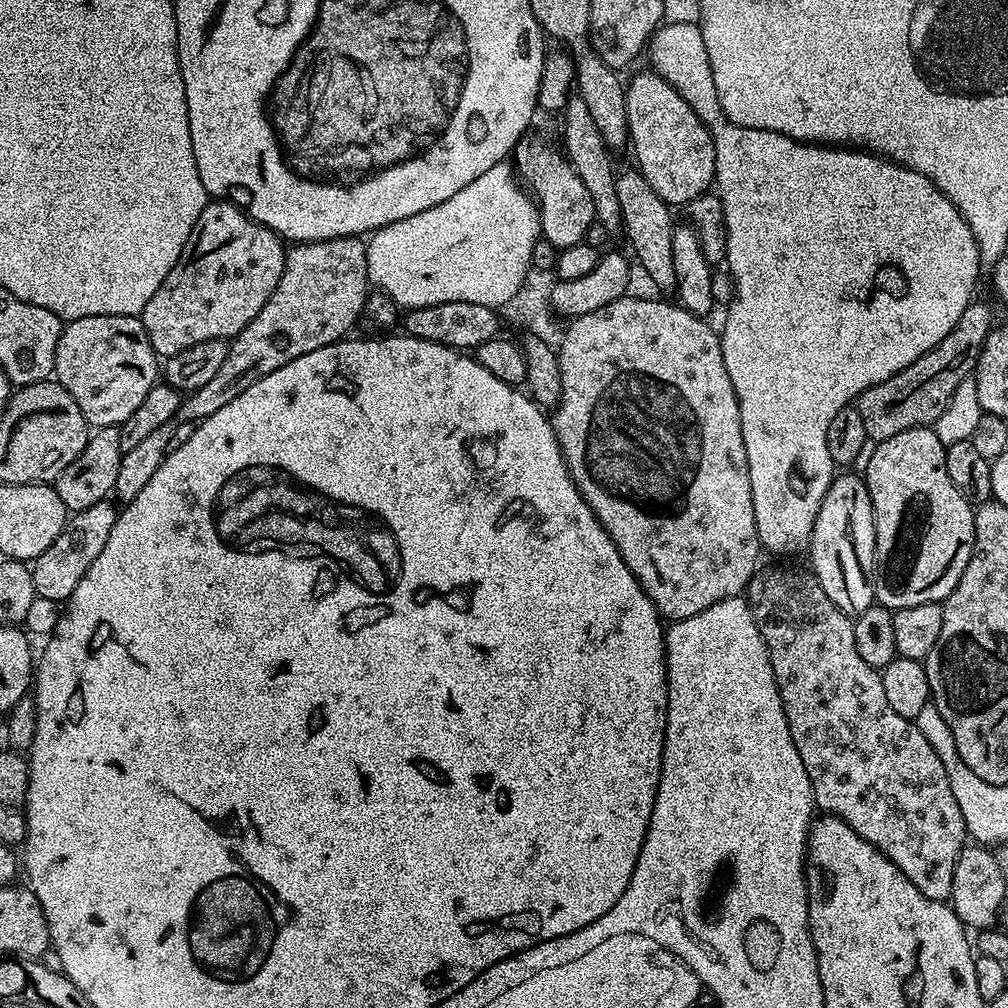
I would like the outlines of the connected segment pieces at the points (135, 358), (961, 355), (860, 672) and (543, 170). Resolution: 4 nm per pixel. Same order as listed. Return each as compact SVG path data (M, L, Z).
M91 316L67 321L61 327L54 354L54 379L68 391L74 402L78 402L78 410L82 410L93 429L124 424L158 382L158 357L144 329L143 319L140 316Z
M973 302L968 305L962 318L954 322L954 330L950 330L950 334L946 334L946 338L942 338L934 350L922 354L922 358L906 366L906 370L886 378L886 382L866 389L854 406L862 414L868 438L879 442L894 438L894 434L902 430L932 426L946 410L958 384L973 375L976 359L993 328L987 306Z
M761 567L752 575L746 589L746 599L750 610L754 614L754 622L762 634L762 638L768 643L768 653L770 662L774 666L774 678L778 682L778 694L782 698L782 706L786 710L786 722L790 726L790 738L794 738L794 746L798 746L798 755L802 757L802 766L806 766L806 774L810 778L812 787L812 799L815 807L821 813L830 816L839 816L845 820L853 830L866 842L873 844L926 898L931 900L942 900L945 902L952 899L952 887L954 886L954 866L960 857L960 851L966 847L966 837L968 831L962 818L962 810L958 810L958 802L954 799L954 790L950 790L950 778L946 778L946 766L942 766L942 758L934 754L934 746L926 742L926 737L922 730L918 730L915 722L902 718L890 707L890 701L886 698L882 678L877 669L872 668L858 654L854 646L854 620L849 613L843 612L830 598L826 598L826 590L818 582L818 578L813 576L811 571L795 572L792 568L764 568Z
M525 138L516 146L514 168L522 180L524 175L525 185L532 184L531 191L538 205L543 239L557 246L583 244L586 230L596 220L596 211L590 190L586 190L582 178L578 178L567 155L560 150L555 152L544 140Z

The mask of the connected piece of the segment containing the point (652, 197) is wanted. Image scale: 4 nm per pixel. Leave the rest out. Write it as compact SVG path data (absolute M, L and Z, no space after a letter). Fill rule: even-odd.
M629 166L629 168L625 170L625 172L617 171L615 173L615 177L616 190L618 192L618 202L620 203L620 209L622 210L622 218L624 219L622 225L622 232L623 235L628 235L628 244L630 247L632 247L633 252L631 252L631 255L634 257L634 260L634 255L636 255L636 260L638 263L641 264L642 267L644 267L645 274L648 275L649 278L652 279L653 282L656 283L662 291L671 293L676 287L676 279L674 278L674 221L672 221L673 209L670 207L670 205L668 205L665 200L663 200L662 198L658 198L658 194L654 194L654 190L650 190L650 182L646 182L646 178L644 177L644 175L641 174L639 170L637 170L635 167Z

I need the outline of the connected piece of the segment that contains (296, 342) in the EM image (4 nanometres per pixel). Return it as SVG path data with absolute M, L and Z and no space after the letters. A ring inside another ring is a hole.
M359 237L293 245L285 253L282 278L265 306L231 339L226 360L214 378L181 401L175 421L204 419L286 362L343 339L367 307L370 285L366 248Z

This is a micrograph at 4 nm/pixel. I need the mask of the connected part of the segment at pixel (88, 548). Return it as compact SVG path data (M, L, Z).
M106 499L90 506L90 510L71 513L68 525L64 527L62 534L58 534L58 538L54 538L50 546L46 546L46 550L37 560L31 561L30 567L37 597L66 602L74 594L74 586L82 582L86 570L90 570L90 562L94 562L98 554L102 554L102 546L106 546L110 530L114 530L118 508L112 503L111 499Z

